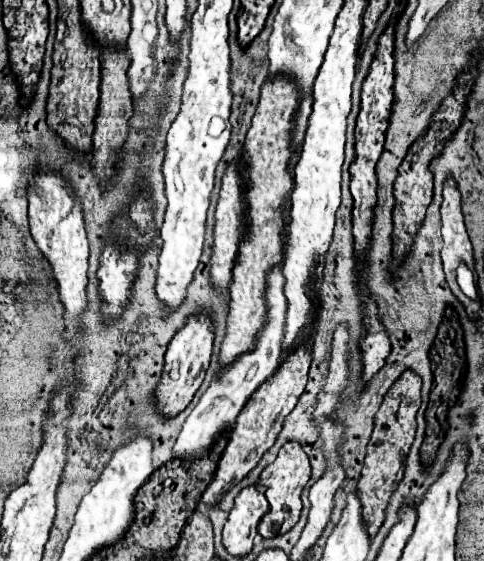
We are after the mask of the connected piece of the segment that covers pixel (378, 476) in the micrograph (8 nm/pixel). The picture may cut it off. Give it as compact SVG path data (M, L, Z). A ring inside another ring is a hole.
M404 370L404 374L384 394L382 406L374 416L374 430L372 430L372 438L366 446L362 478L358 480L358 496L364 506L364 522L368 526L370 536L374 536L384 522L384 510L386 510L390 494L394 490L396 474L400 468L404 468L406 454L414 440L416 412L420 408L420 388L422 388L420 376L412 370Z

